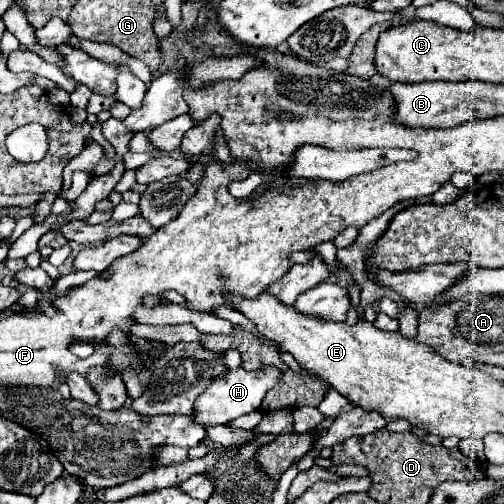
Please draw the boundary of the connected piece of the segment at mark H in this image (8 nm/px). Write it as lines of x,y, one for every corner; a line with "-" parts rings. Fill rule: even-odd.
242,367
230,369
224,377
216,379
194,403
194,417
196,423
200,425
218,425
218,423
228,423
240,415
246,415
262,405
264,395
280,383
280,369
278,367
262,367
258,371
246,371

